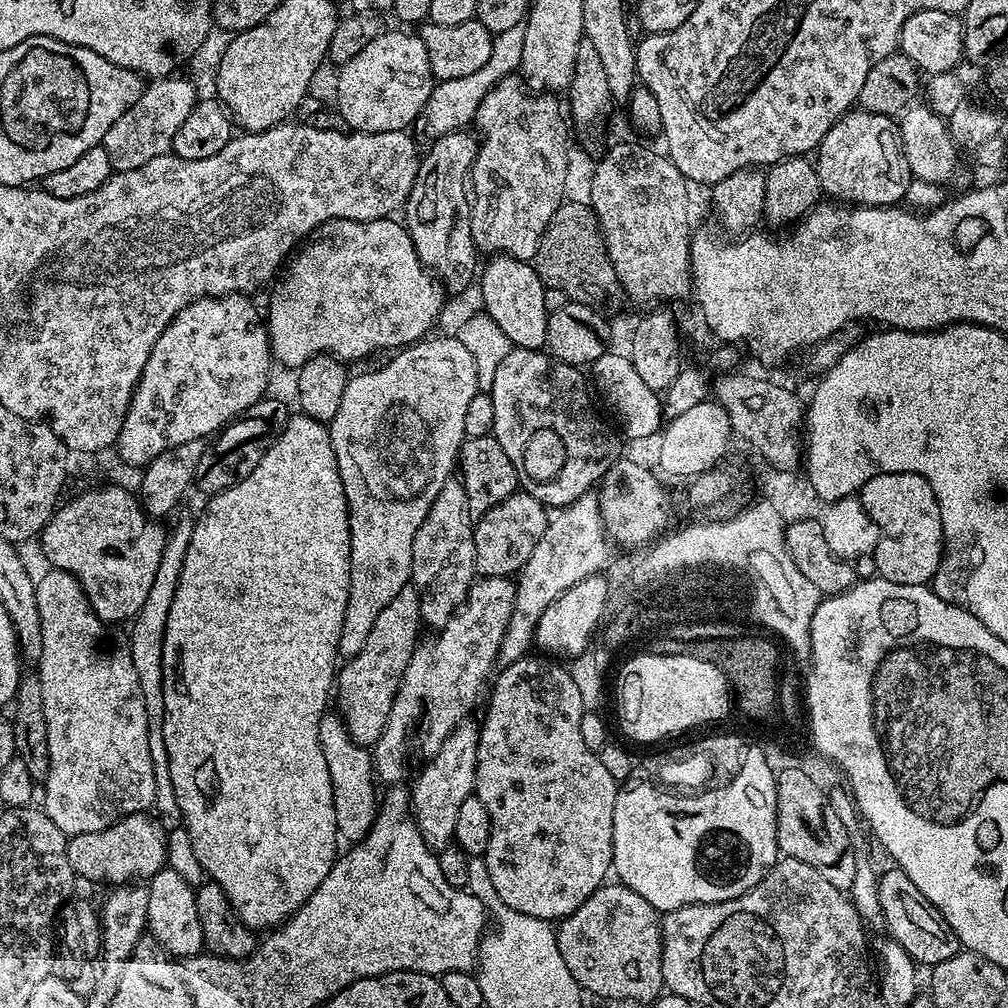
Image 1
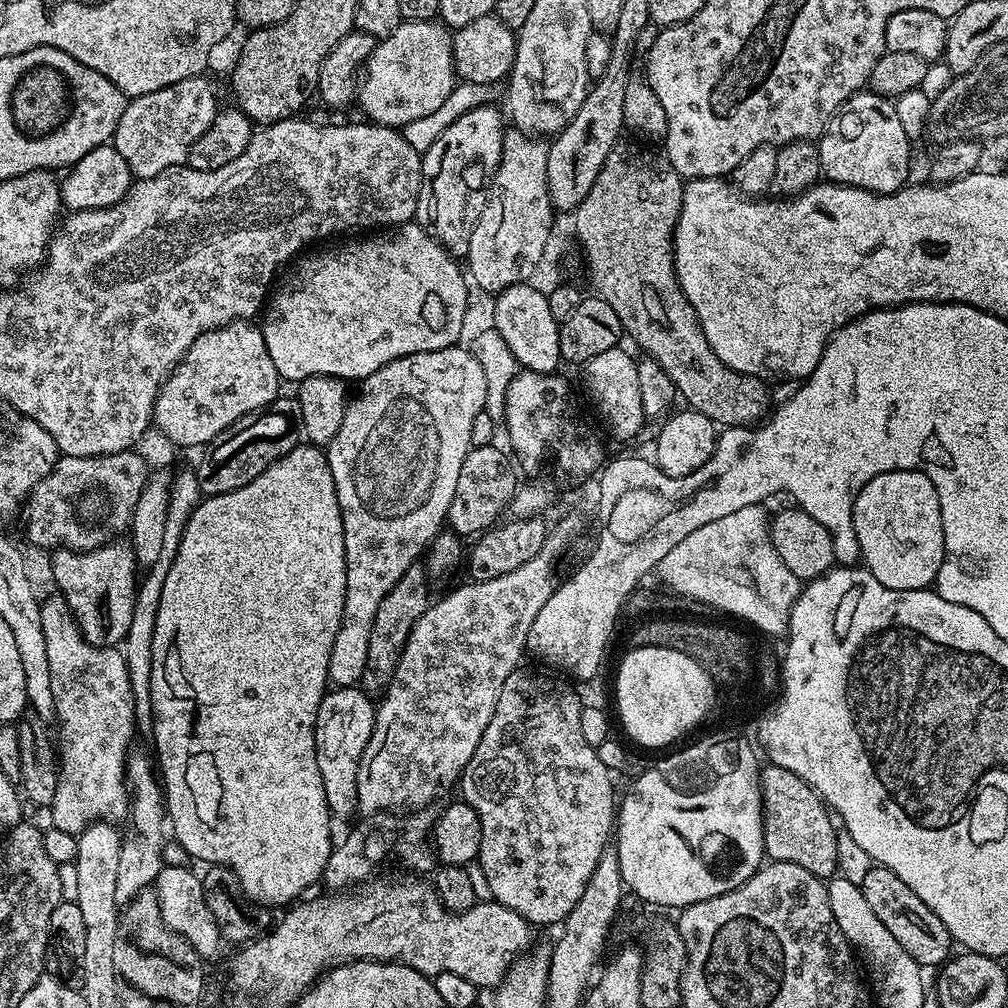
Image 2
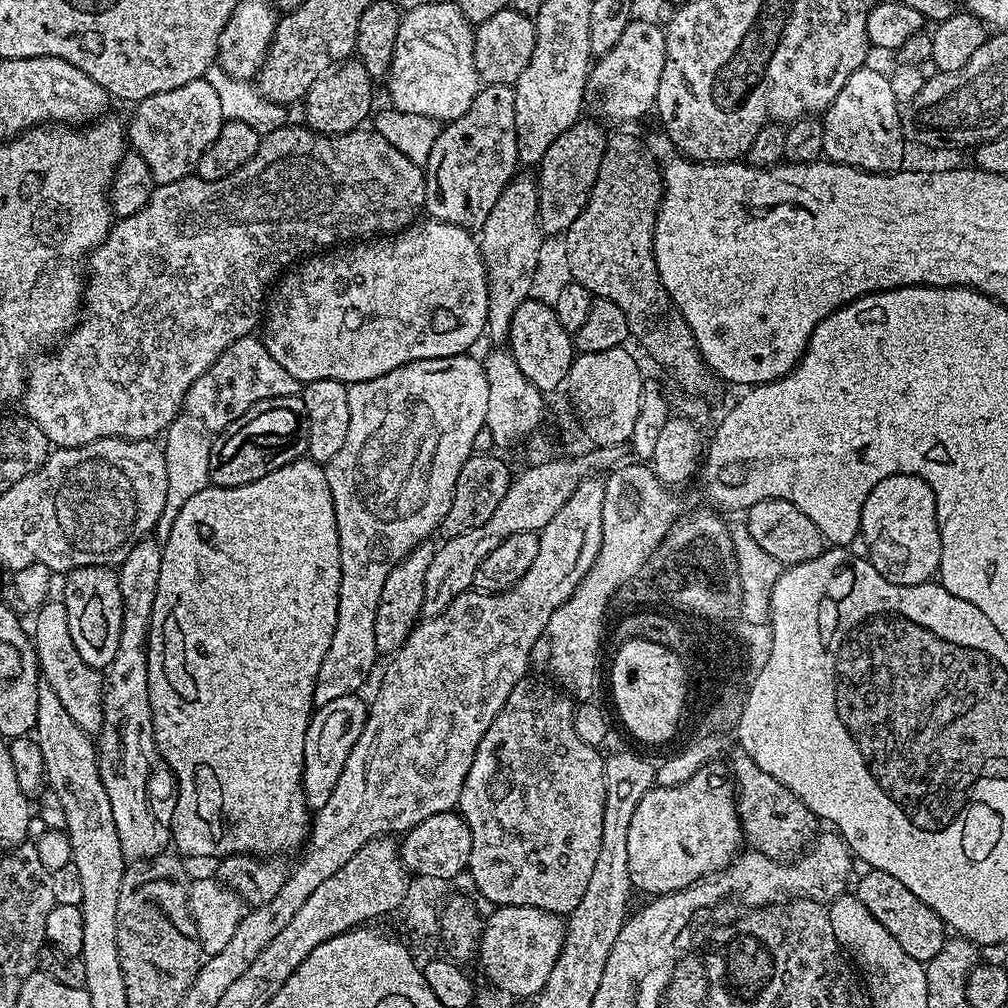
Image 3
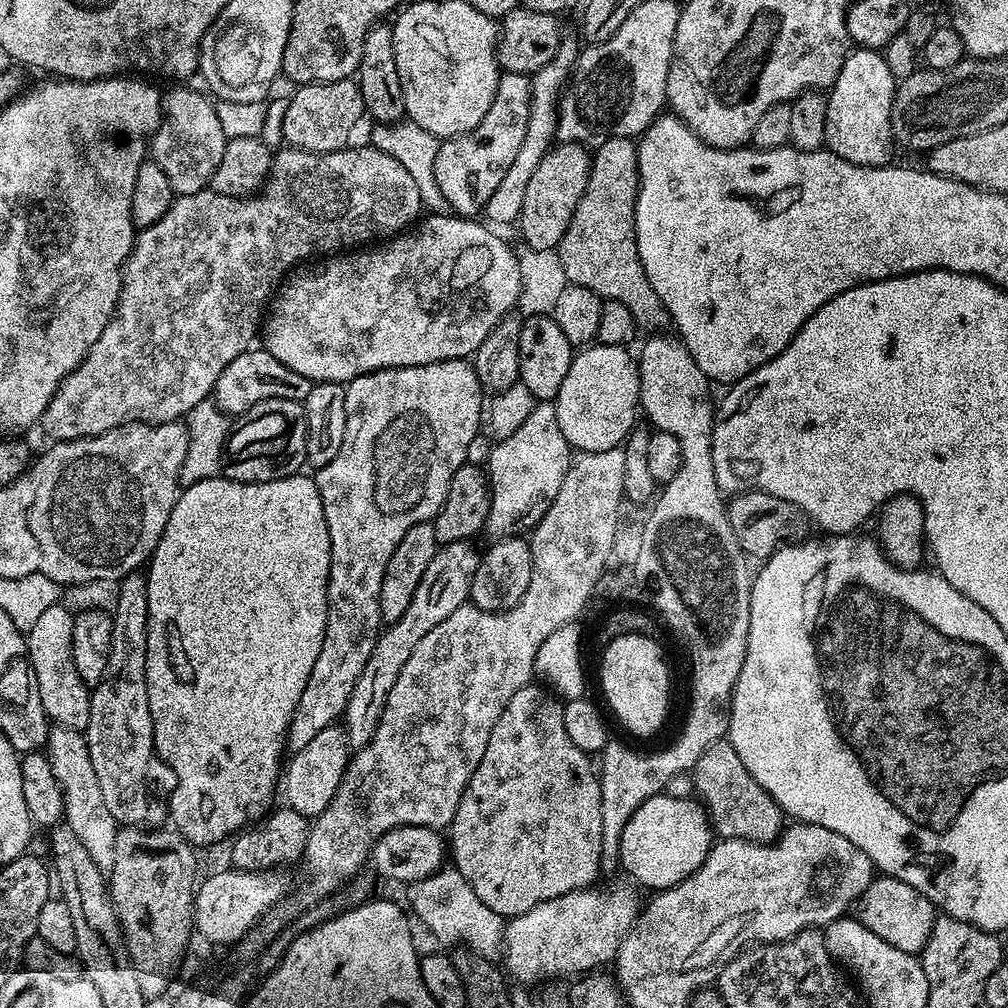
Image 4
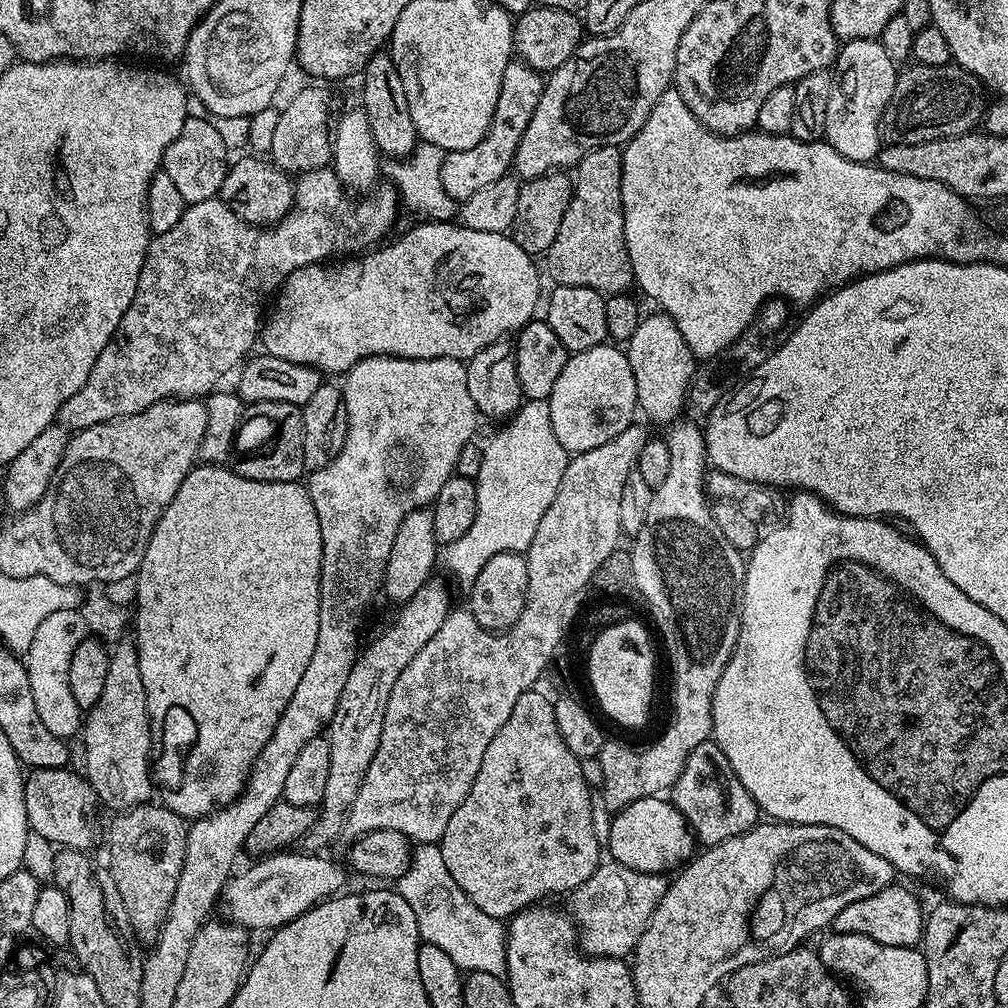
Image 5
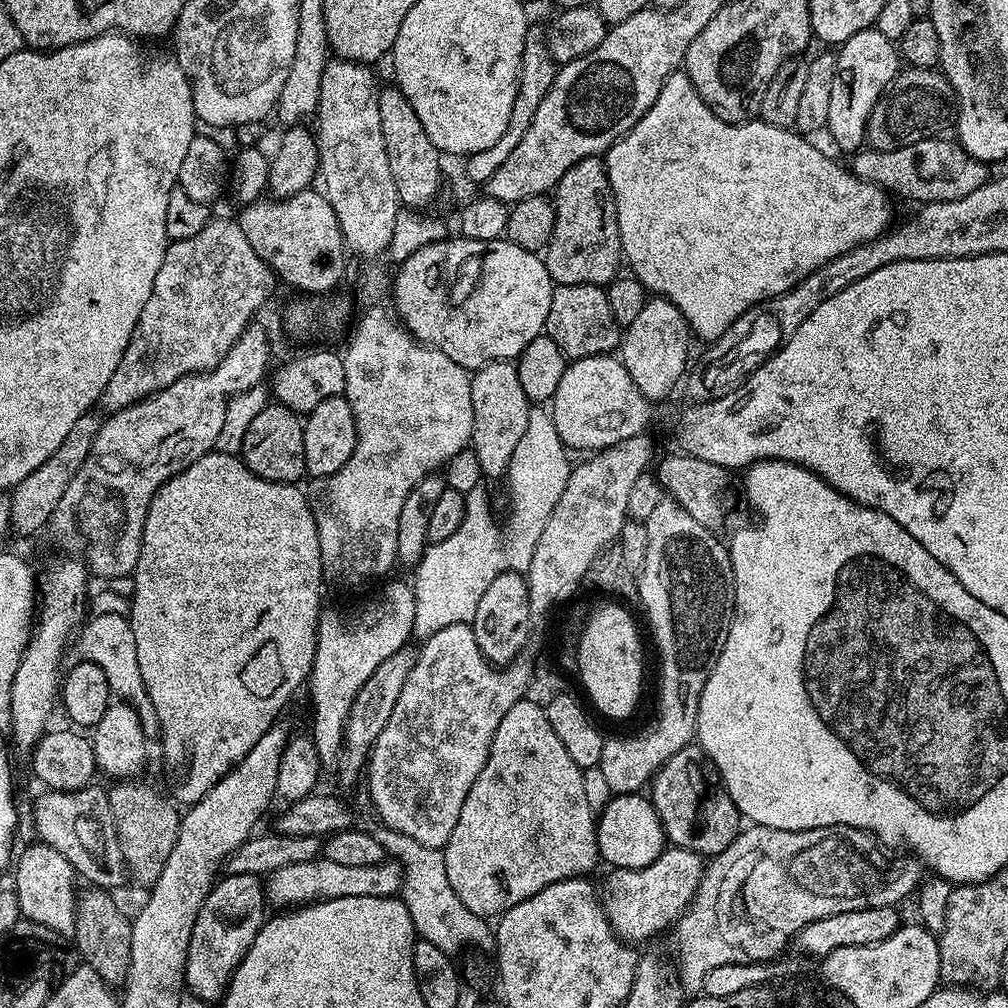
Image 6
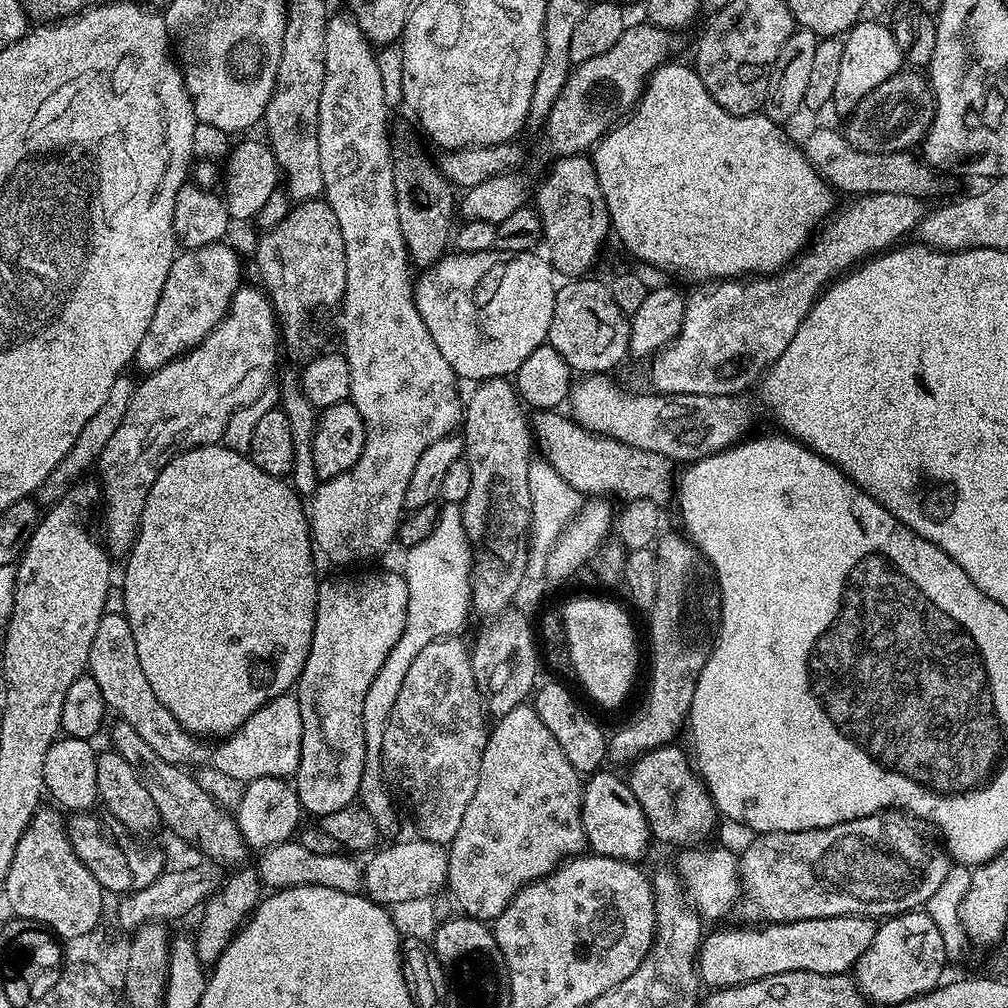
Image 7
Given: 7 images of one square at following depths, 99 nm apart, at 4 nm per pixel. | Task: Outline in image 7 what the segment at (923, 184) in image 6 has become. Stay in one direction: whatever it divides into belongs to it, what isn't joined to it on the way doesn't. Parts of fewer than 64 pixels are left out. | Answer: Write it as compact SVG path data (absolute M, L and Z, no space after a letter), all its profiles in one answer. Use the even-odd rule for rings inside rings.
M832 128L814 129L809 134L808 141L803 141L802 147L808 161L837 193L852 192L853 197L870 194L910 194L927 198L935 194L936 187L940 184L941 177L937 169L921 159L915 151L870 154L866 150L855 148L847 135L840 133L839 136Z

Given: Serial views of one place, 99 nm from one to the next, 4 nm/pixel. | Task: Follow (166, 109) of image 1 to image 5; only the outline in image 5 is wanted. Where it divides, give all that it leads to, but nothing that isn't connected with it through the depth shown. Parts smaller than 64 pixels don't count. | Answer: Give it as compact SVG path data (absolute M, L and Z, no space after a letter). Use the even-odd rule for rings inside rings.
M195 116L185 120L178 138L170 142L170 146L164 151L162 165L162 170L170 174L174 186L178 186L185 205L217 199L230 167L230 149L222 142L215 123L211 119L203 120L202 117Z

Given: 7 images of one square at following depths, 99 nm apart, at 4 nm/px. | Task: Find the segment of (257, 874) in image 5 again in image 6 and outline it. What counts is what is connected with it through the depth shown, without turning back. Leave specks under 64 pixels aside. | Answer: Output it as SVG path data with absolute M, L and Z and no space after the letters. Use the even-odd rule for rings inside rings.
M317 858L310 862L298 862L294 866L282 866L271 872L266 880L266 896L276 910L291 910L297 906L315 904L317 900L396 896L403 882L404 869L392 858L386 858L374 866L342 866L342 862Z

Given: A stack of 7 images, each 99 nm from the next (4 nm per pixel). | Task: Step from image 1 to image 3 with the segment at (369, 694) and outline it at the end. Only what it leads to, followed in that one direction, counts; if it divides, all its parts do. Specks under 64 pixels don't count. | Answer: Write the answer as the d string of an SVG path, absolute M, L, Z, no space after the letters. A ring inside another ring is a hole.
M431 539L423 540L386 578L382 585L382 598L378 598L378 614L374 614L374 646L377 653L394 654L404 645L406 638L421 619L422 594L426 594L426 570L434 562L437 545Z

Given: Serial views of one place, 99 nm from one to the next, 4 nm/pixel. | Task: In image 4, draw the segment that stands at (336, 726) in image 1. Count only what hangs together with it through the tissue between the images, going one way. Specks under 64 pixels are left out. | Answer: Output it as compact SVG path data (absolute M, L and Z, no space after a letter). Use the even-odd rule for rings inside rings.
M339 723L326 726L326 730L318 733L307 746L302 746L302 750L291 753L282 772L283 803L287 807L298 810L298 814L303 816L309 818L321 816L330 806L342 782L344 771L348 769L349 759L350 745L343 727Z

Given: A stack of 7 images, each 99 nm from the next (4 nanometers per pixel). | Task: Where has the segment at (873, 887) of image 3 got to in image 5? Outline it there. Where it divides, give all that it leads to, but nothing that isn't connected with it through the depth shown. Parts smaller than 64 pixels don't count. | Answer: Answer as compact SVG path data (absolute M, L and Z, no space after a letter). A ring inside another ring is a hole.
M893 882L878 890L878 894L870 894L870 898L858 898L858 902L850 902L850 906L838 910L830 928L832 932L874 938L874 942L882 942L882 946L915 948L921 943L925 919L926 908L920 905L919 898L910 889L903 888L900 882Z

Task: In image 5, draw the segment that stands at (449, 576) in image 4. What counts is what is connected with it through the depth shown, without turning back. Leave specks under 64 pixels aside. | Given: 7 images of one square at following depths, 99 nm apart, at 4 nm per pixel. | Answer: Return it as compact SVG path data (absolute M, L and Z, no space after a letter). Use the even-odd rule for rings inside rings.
M439 578L427 580L399 609L396 621L373 642L365 647L360 657L350 670L350 678L346 678L346 686L342 690L342 698L338 698L338 710L334 710L334 718L326 729L330 746L330 778L326 778L326 794L319 809L314 826L306 830L306 834L298 844L309 854L323 853L334 840L345 831L348 823L348 811L354 806L354 798L358 798L358 790L362 786L362 778L366 778L366 770L370 762L374 762L374 754L378 750L378 742L382 738L382 726L386 714L386 702L390 702L390 690L394 690L394 682L414 662L414 656L438 630L442 630L442 622L446 622L453 607L452 596L448 588Z

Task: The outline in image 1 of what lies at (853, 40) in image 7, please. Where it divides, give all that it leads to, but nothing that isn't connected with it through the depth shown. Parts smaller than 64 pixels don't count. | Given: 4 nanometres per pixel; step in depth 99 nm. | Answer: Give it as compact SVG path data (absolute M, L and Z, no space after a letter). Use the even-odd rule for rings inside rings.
M849 110L836 121L821 142L814 160L820 179L820 190L825 197L848 206L882 208L896 206L904 200L906 188L912 182L912 171L902 150L902 138L897 121L891 116L874 114L863 110Z

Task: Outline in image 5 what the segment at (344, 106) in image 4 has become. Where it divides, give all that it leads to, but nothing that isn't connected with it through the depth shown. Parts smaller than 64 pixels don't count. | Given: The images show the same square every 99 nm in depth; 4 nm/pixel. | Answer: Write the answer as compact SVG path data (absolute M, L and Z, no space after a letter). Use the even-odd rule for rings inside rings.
M327 87L304 88L284 109L272 128L272 153L270 159L281 172L299 173L309 168L322 168L332 158L332 133L334 111Z

